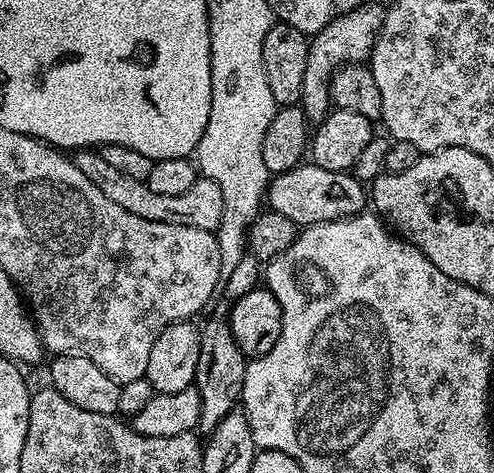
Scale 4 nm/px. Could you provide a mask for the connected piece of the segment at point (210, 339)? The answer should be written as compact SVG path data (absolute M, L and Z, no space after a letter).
M225 316L208 318L206 326L203 324L200 332L200 360L196 362L194 385L202 397L198 429L209 435L224 419L224 415L232 412L241 402L248 359L240 351L240 347L236 347L236 339L232 339L230 323Z

